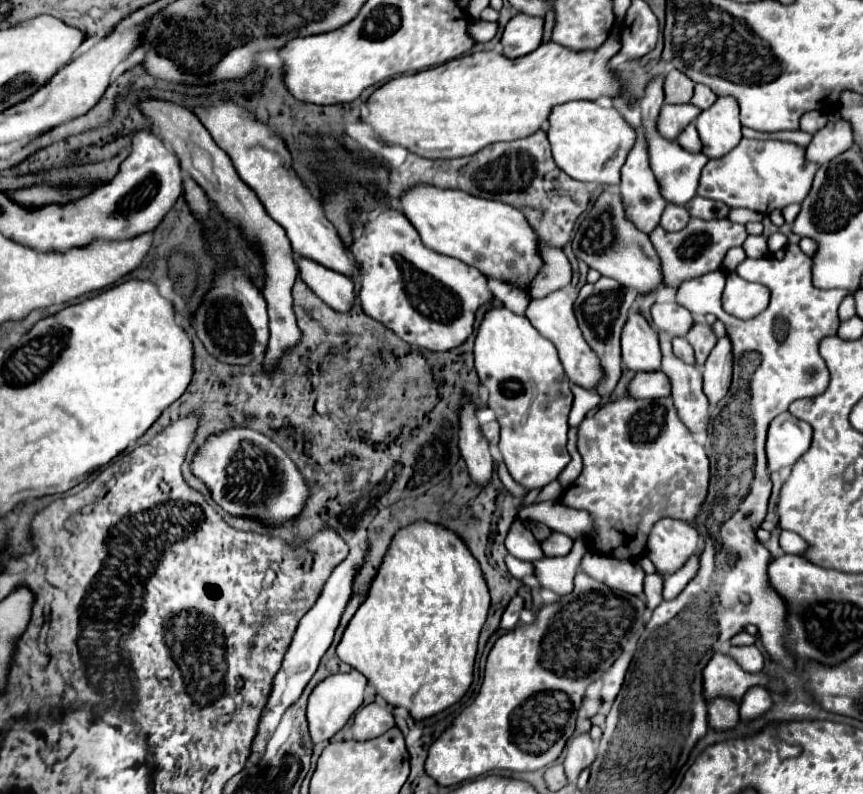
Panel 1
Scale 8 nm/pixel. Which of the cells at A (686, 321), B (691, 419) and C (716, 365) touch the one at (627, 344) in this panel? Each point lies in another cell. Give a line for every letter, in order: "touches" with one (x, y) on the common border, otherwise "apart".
A: touches (655, 326)
B: touches (661, 349)
C: apart

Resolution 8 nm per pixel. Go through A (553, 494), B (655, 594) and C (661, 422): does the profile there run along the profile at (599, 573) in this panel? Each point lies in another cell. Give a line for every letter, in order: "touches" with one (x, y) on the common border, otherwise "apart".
A: apart
B: touches (643, 585)
C: touches (613, 556)

